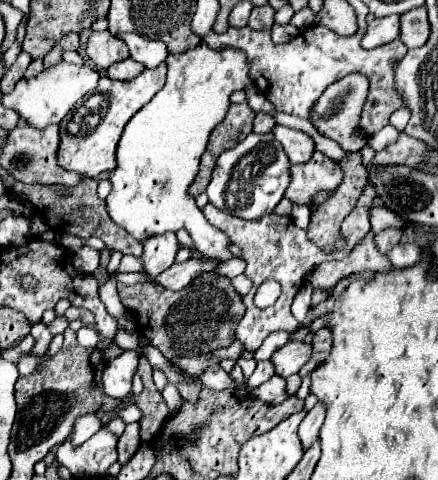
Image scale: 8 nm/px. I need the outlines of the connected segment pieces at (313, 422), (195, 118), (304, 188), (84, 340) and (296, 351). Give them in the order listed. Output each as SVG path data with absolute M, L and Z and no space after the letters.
M316 402L316 406L314 406L314 408L306 414L306 418L302 420L298 434L300 434L300 440L302 440L304 450L310 448L310 444L318 438L320 424L324 424L324 412L326 412L324 404L318 404L318 402Z
M200 42L182 52L168 54L168 78L160 92L136 112L124 128L116 152L116 170L110 174L112 190L106 198L110 218L136 240L154 234L188 230L194 248L214 260L230 260L230 240L208 224L194 198L188 196L188 186L198 174L200 156L206 150L210 132L224 120L230 96L252 84L248 76L248 60L240 48L214 50Z
M316 150L308 164L292 164L286 196L294 204L310 204L316 192L336 190L342 178L344 174L340 164Z
M82 326L76 334L78 334L78 344L80 344L82 348L98 346L98 342L100 342L100 336L98 336L98 332L96 332L94 326Z
M288 342L284 348L274 352L272 362L276 366L276 374L288 378L290 374L300 372L300 368L310 360L312 344L306 342Z

